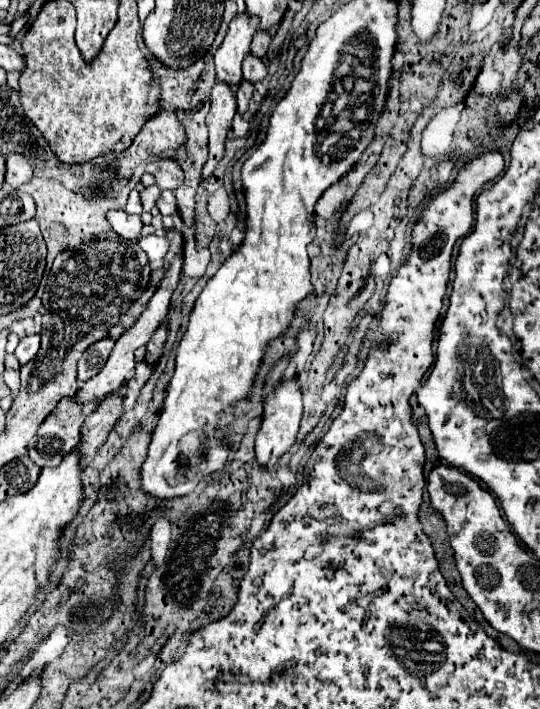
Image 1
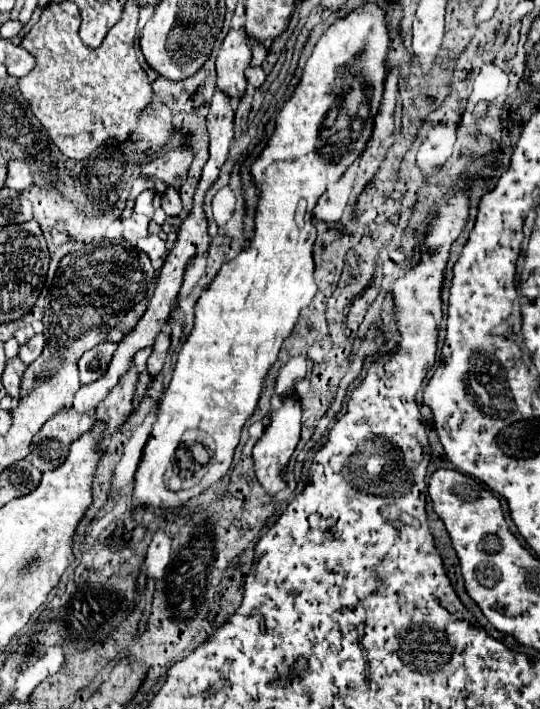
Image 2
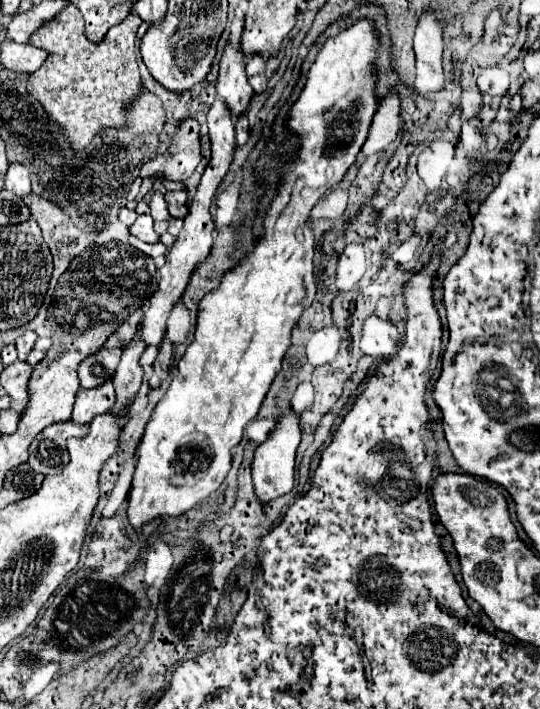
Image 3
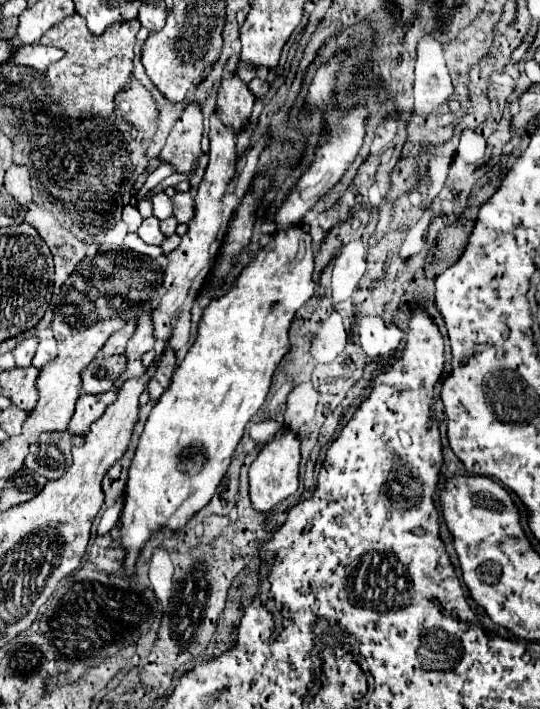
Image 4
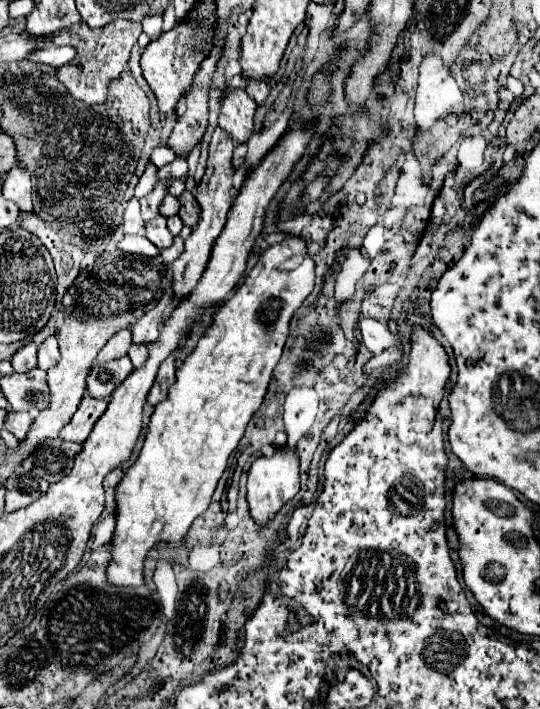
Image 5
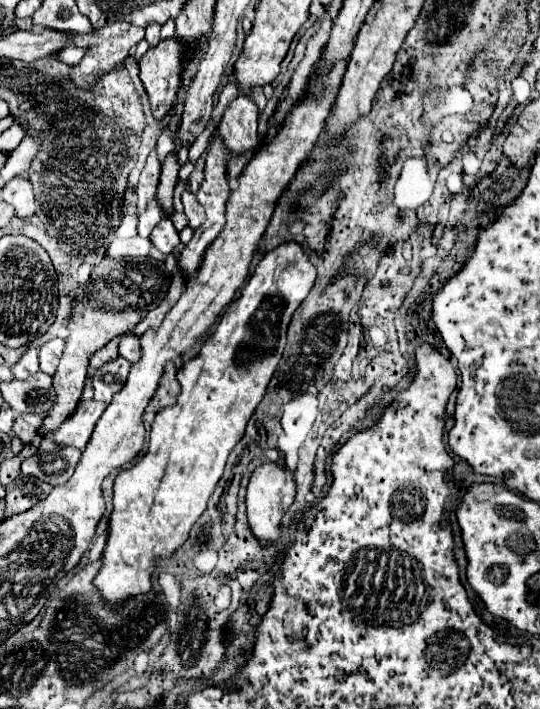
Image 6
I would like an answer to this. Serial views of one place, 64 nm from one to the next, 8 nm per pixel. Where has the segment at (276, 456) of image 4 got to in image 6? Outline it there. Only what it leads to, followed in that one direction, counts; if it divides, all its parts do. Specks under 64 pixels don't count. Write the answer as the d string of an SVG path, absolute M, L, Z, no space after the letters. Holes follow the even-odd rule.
M262 464L254 470L250 484L248 484L248 494L246 494L246 506L248 506L248 524L256 536L256 540L268 548L274 542L278 542L282 534L282 518L286 510L292 506L296 496L296 486L294 486L294 476L280 464Z

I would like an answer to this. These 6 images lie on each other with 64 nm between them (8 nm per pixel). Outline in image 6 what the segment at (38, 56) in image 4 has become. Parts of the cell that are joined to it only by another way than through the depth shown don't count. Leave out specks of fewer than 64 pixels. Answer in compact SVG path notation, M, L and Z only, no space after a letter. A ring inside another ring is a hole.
M70 44L66 50L62 50L62 52L58 52L56 54L56 58L60 58L62 62L68 62L68 64L78 64L86 54L86 48L78 48L78 46L74 46L74 44Z

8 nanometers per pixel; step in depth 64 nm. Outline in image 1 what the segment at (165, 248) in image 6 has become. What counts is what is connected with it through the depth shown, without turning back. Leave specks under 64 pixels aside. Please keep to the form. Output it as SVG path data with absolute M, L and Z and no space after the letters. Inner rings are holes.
M116 210L108 214L108 220L112 224L112 228L116 230L118 236L126 238L126 240L136 240L142 232L142 218L136 214L126 214L124 210Z

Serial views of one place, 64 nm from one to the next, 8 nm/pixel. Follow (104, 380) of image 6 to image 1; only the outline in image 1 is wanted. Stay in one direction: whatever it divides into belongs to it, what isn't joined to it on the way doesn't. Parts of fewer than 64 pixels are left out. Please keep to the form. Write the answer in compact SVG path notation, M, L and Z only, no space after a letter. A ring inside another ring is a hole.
M104 338L96 344L92 344L84 354L82 358L78 360L78 380L90 380L94 378L106 364L110 352L114 348L114 340L112 338Z

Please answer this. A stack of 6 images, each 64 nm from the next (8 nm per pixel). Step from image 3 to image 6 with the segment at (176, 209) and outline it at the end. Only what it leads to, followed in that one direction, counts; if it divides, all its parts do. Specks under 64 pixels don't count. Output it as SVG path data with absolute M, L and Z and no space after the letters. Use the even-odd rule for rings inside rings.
M186 192L186 196L182 196L182 204L184 204L184 214L188 216L188 226L192 230L200 228L206 220L206 212L204 208L198 204L198 200L194 198L192 192Z

